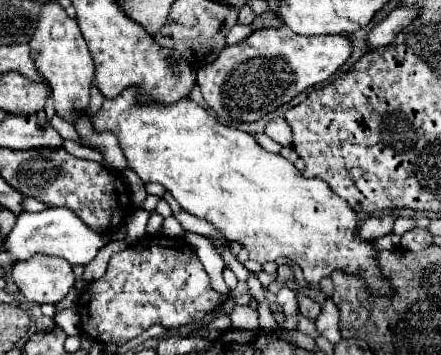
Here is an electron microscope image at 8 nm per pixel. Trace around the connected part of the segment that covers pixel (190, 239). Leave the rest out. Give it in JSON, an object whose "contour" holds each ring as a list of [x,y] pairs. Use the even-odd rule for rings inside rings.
{"contour":[[[186,233],[186,243],[190,247],[194,247],[198,259],[202,261],[206,273],[210,275],[210,281],[212,281],[212,289],[220,291],[220,293],[230,293],[230,289],[226,287],[224,279],[222,279],[222,271],[224,271],[224,259],[218,251],[218,247],[212,243],[212,239],[208,237],[202,237],[202,235],[196,235],[196,233]]]}

